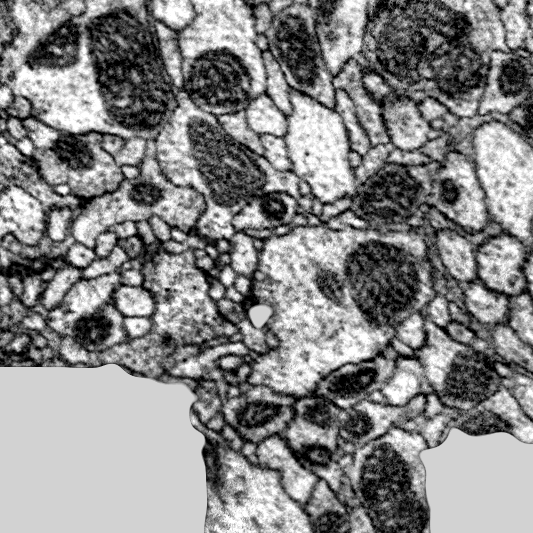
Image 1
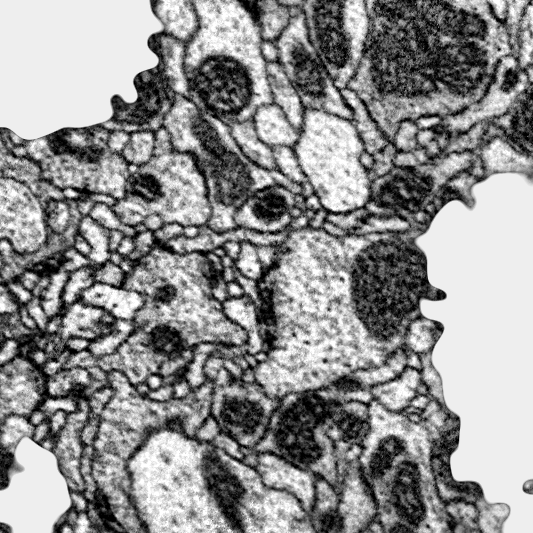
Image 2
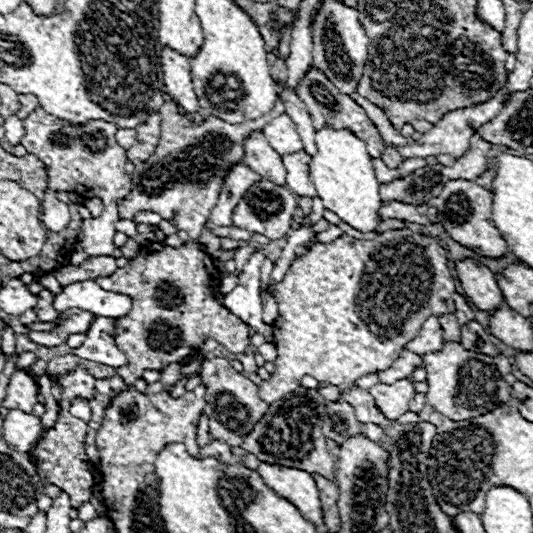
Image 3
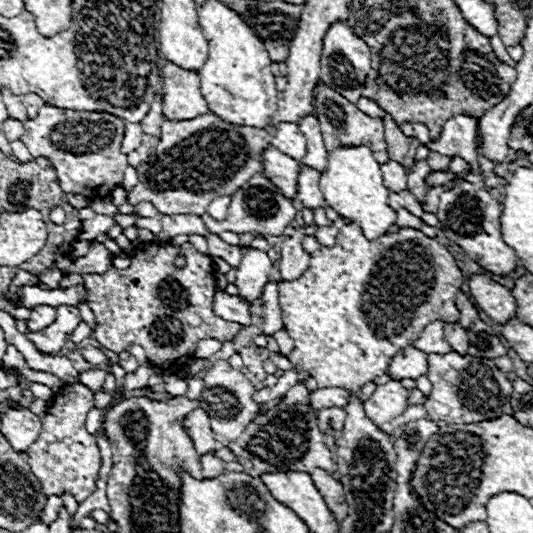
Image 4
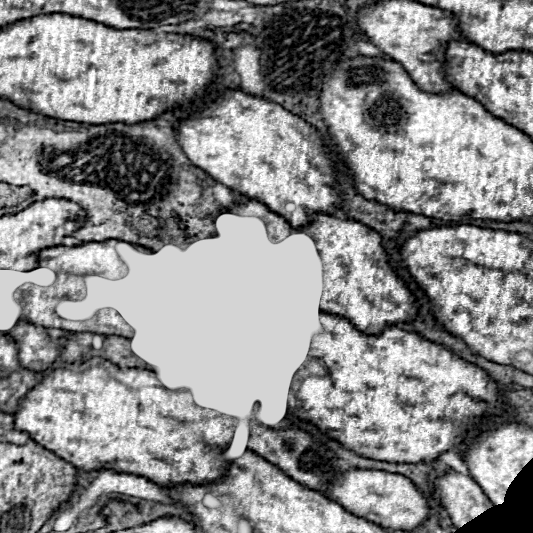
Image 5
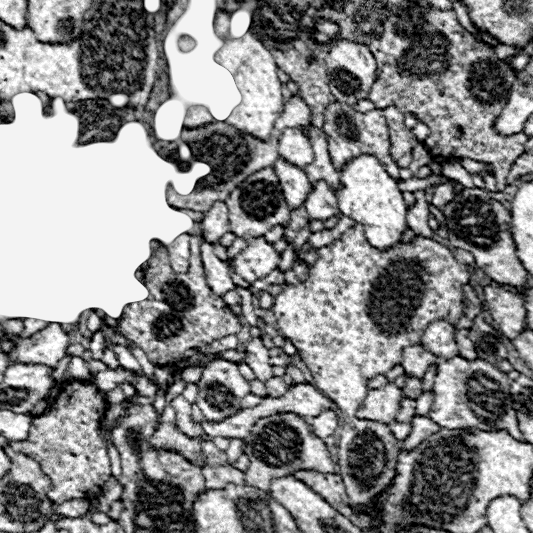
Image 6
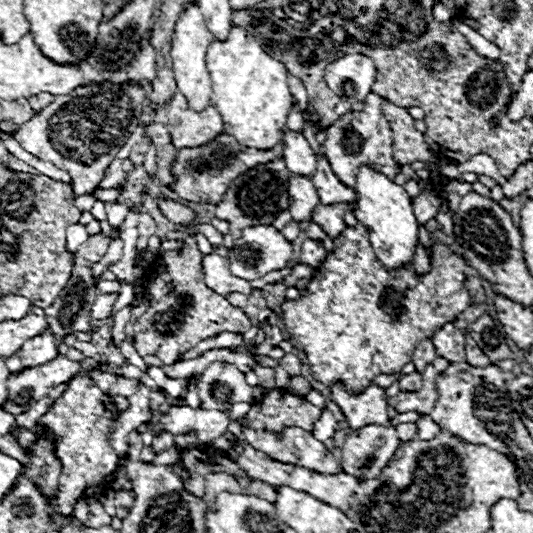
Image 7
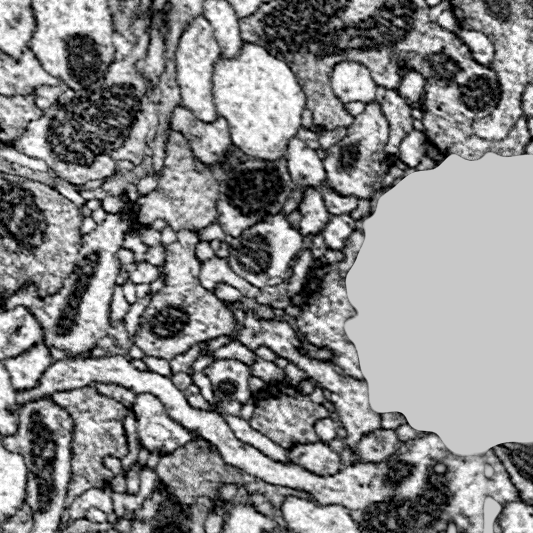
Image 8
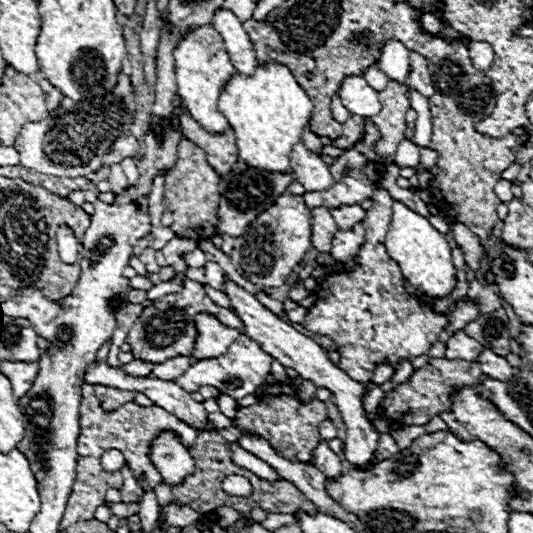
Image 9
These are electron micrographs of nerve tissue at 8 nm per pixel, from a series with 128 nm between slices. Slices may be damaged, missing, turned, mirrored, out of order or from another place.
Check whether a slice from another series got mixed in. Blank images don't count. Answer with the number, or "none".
5

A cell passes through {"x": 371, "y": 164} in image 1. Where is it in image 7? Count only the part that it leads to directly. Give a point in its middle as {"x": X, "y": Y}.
{"x": 409, "y": 145}

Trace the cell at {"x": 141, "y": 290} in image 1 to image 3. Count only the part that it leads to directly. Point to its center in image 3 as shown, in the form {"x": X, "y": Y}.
{"x": 87, "y": 296}

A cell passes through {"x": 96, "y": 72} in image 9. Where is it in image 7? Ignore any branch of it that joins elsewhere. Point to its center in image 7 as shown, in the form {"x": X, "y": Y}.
{"x": 64, "y": 0}

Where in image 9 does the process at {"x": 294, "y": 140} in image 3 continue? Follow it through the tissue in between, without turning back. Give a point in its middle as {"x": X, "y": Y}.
{"x": 312, "y": 172}

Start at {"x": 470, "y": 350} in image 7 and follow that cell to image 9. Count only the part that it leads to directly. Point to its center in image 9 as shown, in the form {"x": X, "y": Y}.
{"x": 493, "y": 366}

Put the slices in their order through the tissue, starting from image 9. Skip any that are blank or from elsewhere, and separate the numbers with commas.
9, 8, 7, 6, 4, 3, 2, 1

